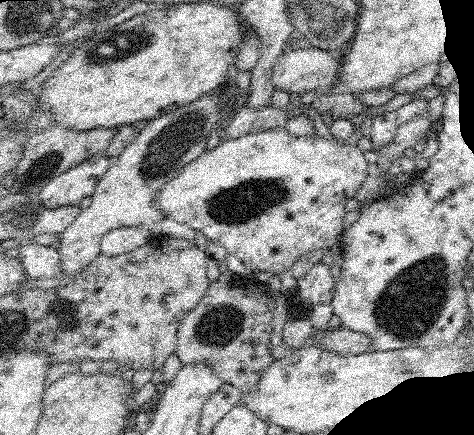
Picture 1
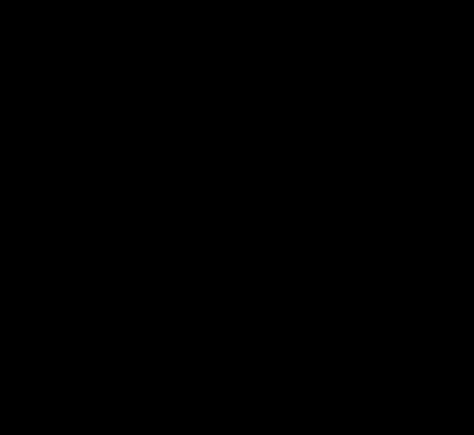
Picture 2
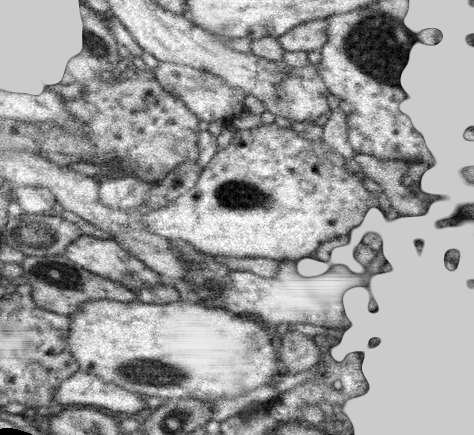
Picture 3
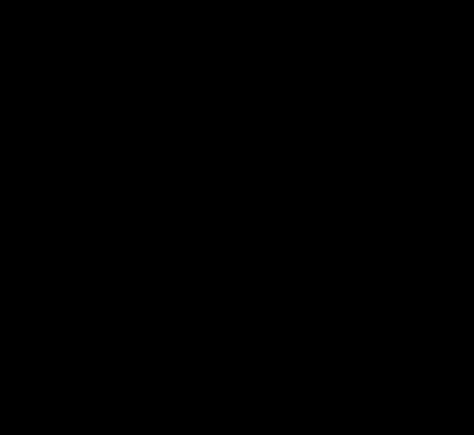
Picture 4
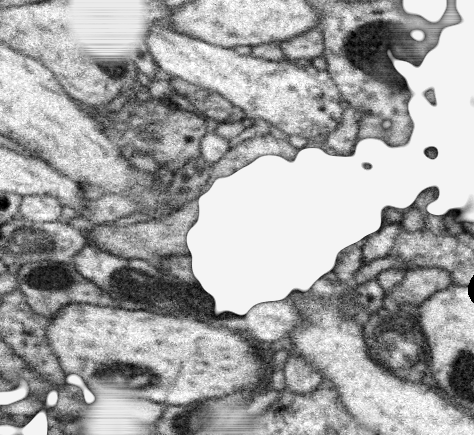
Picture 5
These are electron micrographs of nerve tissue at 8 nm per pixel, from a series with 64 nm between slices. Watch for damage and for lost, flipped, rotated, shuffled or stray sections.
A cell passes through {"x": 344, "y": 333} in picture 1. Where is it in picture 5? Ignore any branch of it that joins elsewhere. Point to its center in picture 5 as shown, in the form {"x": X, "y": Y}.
{"x": 311, "y": 44}

